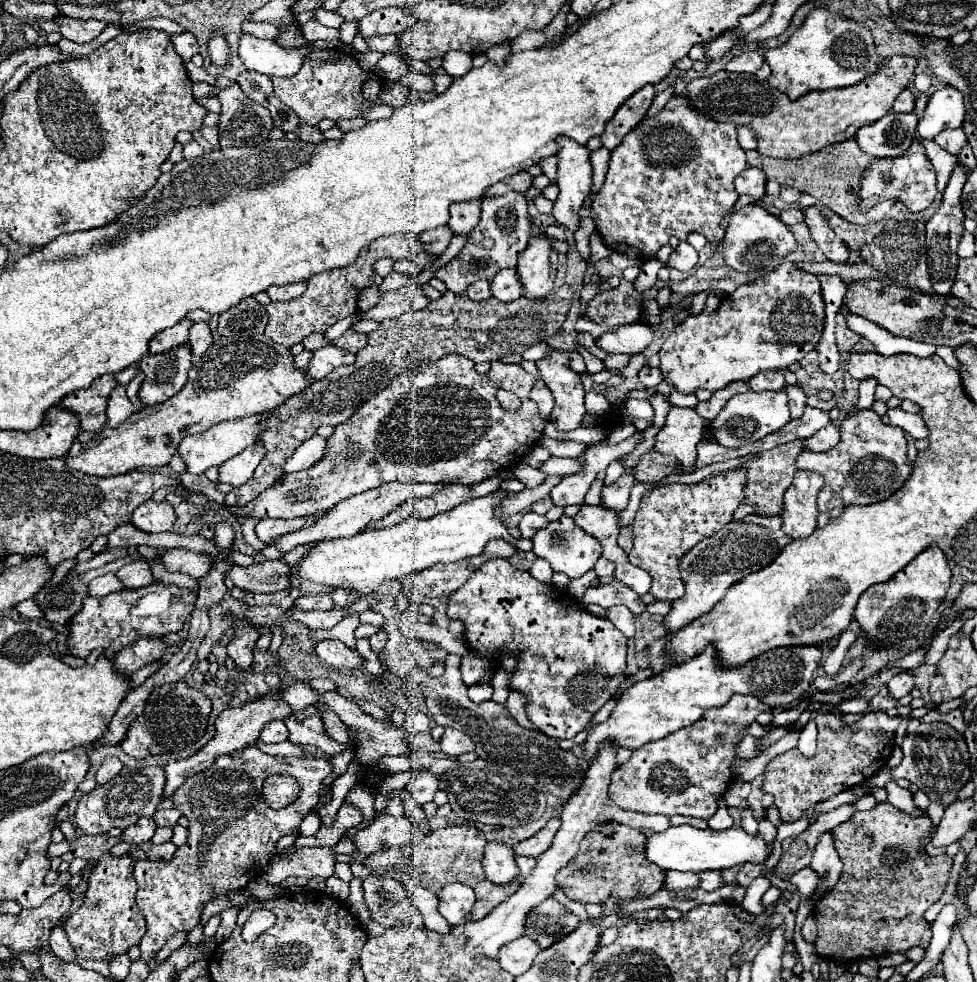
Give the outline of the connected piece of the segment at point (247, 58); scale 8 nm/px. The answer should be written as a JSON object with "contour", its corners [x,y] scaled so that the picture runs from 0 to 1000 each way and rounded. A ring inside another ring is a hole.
{"contour":[[[251,35],[245,45],[245,59],[253,71],[261,71],[275,79],[298,79],[308,69],[312,55],[320,51],[322,45],[292,51],[279,41],[265,41]]]}

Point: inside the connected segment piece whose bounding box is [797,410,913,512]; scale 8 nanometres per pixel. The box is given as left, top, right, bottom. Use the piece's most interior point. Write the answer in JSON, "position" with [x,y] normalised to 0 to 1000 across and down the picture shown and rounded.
{"position":[890,471]}

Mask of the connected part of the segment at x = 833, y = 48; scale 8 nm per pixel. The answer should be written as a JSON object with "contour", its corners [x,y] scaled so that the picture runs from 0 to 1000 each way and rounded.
{"contour":[[[842,8],[830,10],[822,26],[816,29],[816,33],[801,47],[787,51],[783,61],[789,67],[789,77],[785,84],[797,94],[806,96],[808,102],[816,102],[832,92],[879,86],[902,67],[892,33],[885,26],[871,22],[861,14],[851,14]]]}

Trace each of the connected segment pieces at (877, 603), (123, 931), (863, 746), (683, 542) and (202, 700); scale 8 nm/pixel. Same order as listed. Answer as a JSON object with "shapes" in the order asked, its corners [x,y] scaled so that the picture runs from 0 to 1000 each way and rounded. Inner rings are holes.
{"shapes":[[[[951,556],[951,560],[945,560],[939,568],[934,568],[922,585],[916,585],[910,593],[902,593],[885,601],[877,613],[875,631],[892,650],[900,652],[918,652],[924,650],[924,644],[930,644],[932,648],[947,646],[955,640],[957,623],[967,609],[971,593],[973,578],[967,564],[963,564],[961,556]]],[[[105,870],[91,894],[91,904],[87,916],[81,927],[77,927],[69,939],[67,949],[73,963],[79,967],[81,976],[91,978],[107,978],[112,980],[116,974],[130,971],[134,963],[140,963],[148,951],[148,935],[138,921],[138,894],[136,882],[138,874],[134,870],[116,872]]],[[[892,725],[883,729],[883,733],[875,739],[865,739],[855,727],[836,727],[834,729],[838,741],[836,766],[832,772],[824,772],[816,762],[803,768],[793,770],[783,782],[781,807],[791,809],[793,821],[803,837],[812,837],[820,833],[834,817],[842,817],[853,813],[859,807],[871,804],[898,788],[916,762],[916,743],[922,737],[922,729],[910,731],[906,725]]],[[[756,477],[750,481],[730,481],[715,493],[681,493],[672,495],[670,505],[658,505],[648,532],[648,560],[644,572],[662,580],[668,589],[666,605],[672,611],[693,611],[701,605],[697,593],[695,572],[703,560],[707,560],[720,548],[728,548],[742,534],[750,530],[750,521],[763,509],[765,479]]],[[[187,692],[177,699],[165,699],[157,705],[146,727],[134,737],[128,754],[124,756],[124,762],[130,770],[138,774],[167,766],[187,764],[210,747],[214,725],[216,725],[216,713],[204,703],[193,703],[193,699]]]]}

